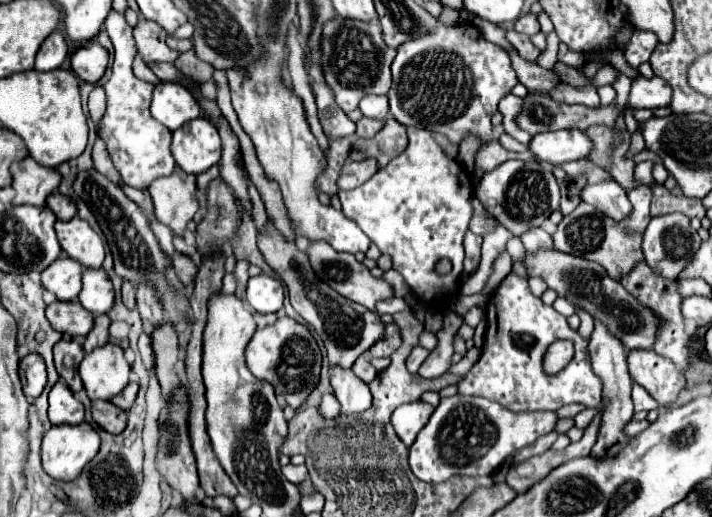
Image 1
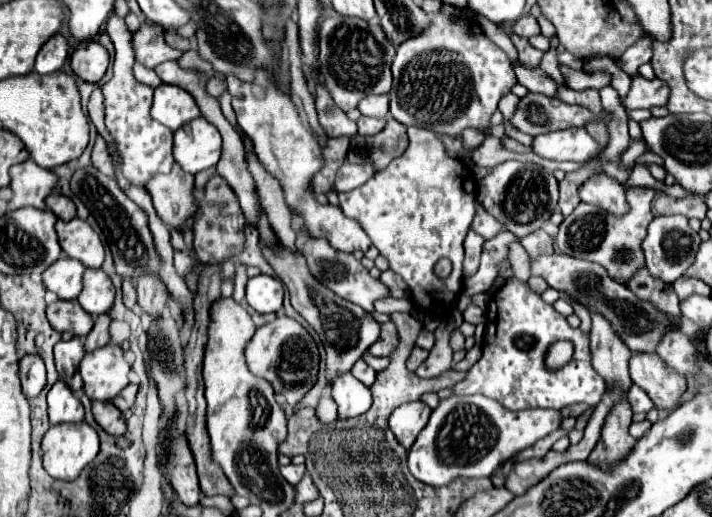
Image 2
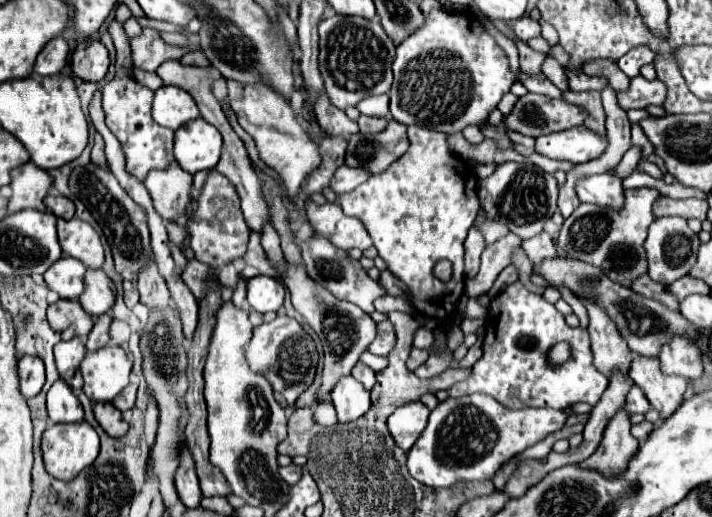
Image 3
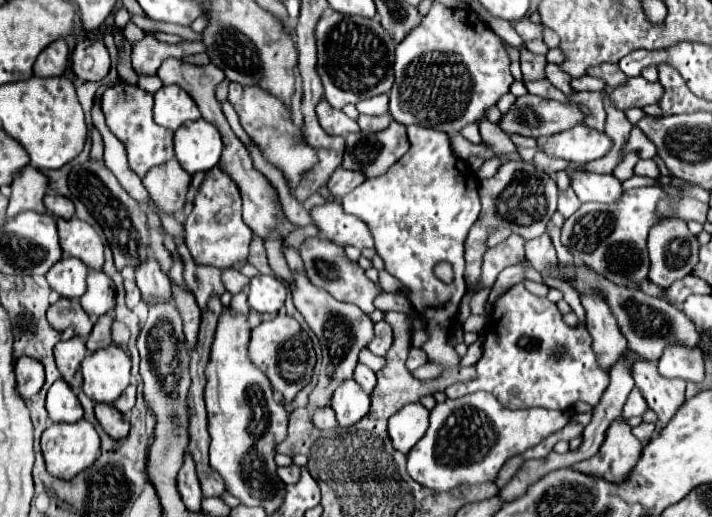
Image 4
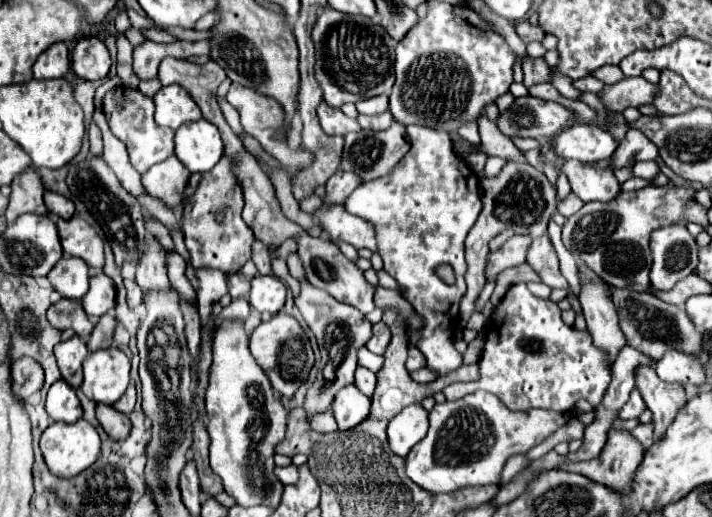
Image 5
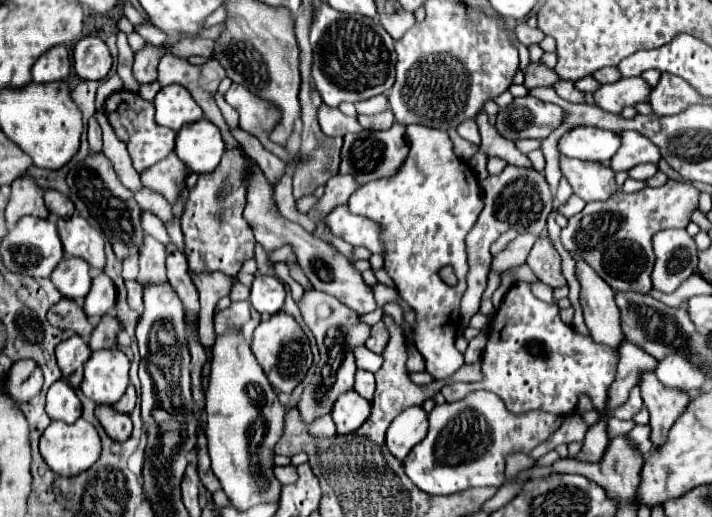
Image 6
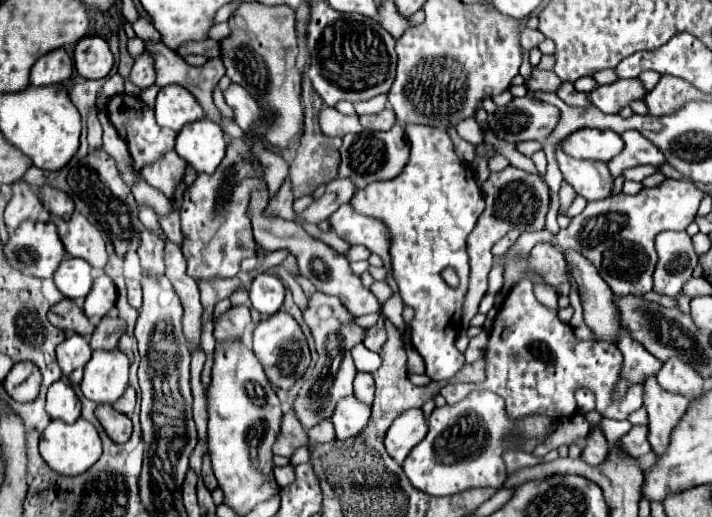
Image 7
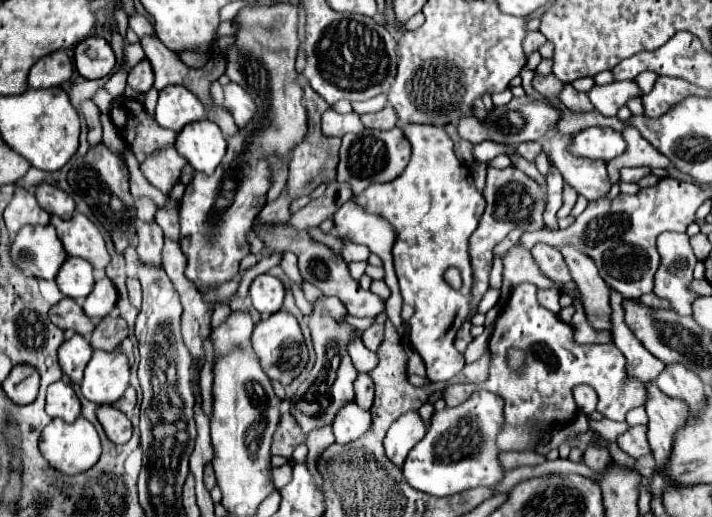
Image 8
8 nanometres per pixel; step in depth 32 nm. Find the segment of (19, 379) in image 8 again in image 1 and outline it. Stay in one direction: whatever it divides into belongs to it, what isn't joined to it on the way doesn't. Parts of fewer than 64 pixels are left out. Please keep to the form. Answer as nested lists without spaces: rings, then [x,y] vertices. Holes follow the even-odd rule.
[[[28,354],[20,360],[20,378],[26,396],[40,396],[46,386],[46,364],[40,354]]]

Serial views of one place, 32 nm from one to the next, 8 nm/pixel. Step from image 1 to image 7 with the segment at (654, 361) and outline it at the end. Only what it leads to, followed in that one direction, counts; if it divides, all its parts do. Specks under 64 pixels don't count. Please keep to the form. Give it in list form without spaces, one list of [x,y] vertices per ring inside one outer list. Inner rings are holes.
[[[648,376],[644,380],[644,406],[650,416],[650,444],[656,454],[664,452],[668,446],[668,438],[672,428],[678,424],[678,420],[684,416],[684,412],[690,406],[690,400],[680,394],[672,394],[664,390],[658,382],[656,376]]]

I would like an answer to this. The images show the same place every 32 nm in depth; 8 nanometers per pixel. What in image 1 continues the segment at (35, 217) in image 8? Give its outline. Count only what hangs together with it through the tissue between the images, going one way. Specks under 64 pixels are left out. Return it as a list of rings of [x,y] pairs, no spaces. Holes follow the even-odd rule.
[[[32,156],[18,160],[10,166],[12,172],[12,186],[16,190],[16,198],[12,204],[32,204],[32,206],[46,206],[46,196],[54,192],[60,184],[60,172],[56,168],[40,166]]]

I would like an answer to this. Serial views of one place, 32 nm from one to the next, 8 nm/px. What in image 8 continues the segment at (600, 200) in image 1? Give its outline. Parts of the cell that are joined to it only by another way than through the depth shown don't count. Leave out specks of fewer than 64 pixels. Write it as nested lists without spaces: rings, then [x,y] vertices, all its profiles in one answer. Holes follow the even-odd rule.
[[[552,128],[548,130],[548,136],[544,136],[542,150],[556,164],[564,182],[570,184],[580,196],[588,200],[604,198],[612,186],[606,172],[606,162],[572,156],[566,146],[568,140],[570,136],[560,136],[558,130]]]

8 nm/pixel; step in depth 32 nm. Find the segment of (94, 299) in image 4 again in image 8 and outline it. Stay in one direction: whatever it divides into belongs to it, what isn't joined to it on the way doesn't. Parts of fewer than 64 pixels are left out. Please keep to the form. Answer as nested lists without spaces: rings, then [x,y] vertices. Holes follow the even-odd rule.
[[[110,278],[96,280],[92,292],[88,294],[88,298],[84,302],[86,316],[90,316],[90,318],[108,316],[108,312],[116,306],[116,298],[118,298],[118,292],[116,292],[116,286],[112,284]]]

